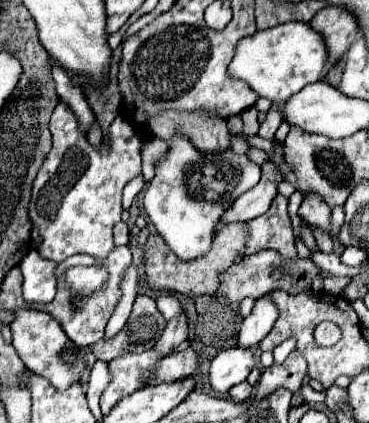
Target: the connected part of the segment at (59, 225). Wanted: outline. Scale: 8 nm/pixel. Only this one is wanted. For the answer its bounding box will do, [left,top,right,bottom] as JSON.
[30,103,142,265]

